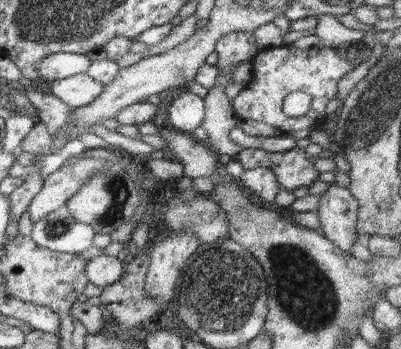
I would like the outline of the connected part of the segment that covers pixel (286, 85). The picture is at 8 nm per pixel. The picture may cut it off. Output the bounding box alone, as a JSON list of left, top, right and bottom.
[232,45,372,134]

